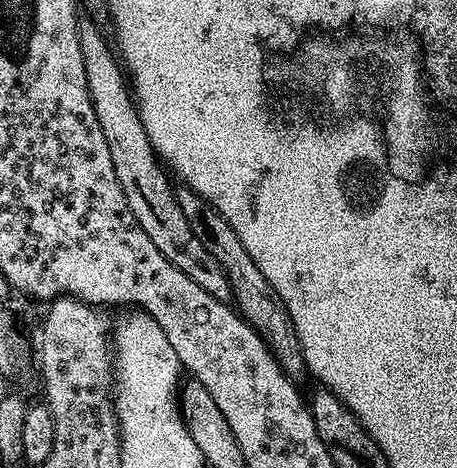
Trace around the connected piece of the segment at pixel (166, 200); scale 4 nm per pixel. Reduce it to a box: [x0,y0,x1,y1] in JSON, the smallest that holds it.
[78,21,201,258]

